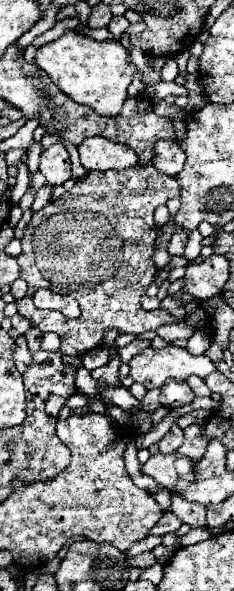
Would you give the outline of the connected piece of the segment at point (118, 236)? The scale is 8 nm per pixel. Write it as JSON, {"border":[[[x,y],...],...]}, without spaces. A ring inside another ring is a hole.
{"border":[[[136,164],[126,170],[106,170],[106,172],[88,172],[84,178],[76,180],[70,192],[62,194],[58,200],[46,204],[42,210],[32,214],[32,220],[24,228],[22,236],[22,252],[16,258],[20,264],[20,278],[28,282],[28,292],[24,298],[16,300],[18,314],[32,320],[36,328],[42,332],[56,332],[62,340],[62,354],[82,356],[84,352],[102,346],[104,334],[116,328],[120,334],[142,334],[146,330],[156,330],[164,324],[178,324],[180,318],[172,316],[168,310],[152,310],[146,312],[140,304],[140,298],[146,294],[150,282],[156,276],[156,266],[152,256],[156,252],[158,226],[154,222],[154,210],[160,204],[166,204],[170,198],[180,196],[178,180],[158,172],[158,168],[148,164]],[[48,288],[52,292],[70,294],[78,300],[82,316],[80,318],[64,318],[60,312],[40,310],[34,306],[32,296],[36,290]]]}

